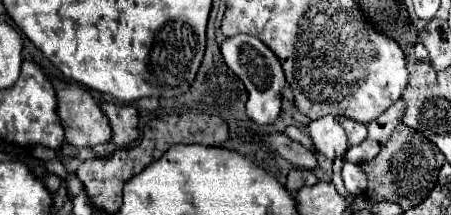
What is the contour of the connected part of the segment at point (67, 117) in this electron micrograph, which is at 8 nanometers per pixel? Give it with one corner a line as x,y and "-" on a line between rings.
54,79
54,89
58,97
58,115
70,145
94,147
112,139
108,117
84,87

